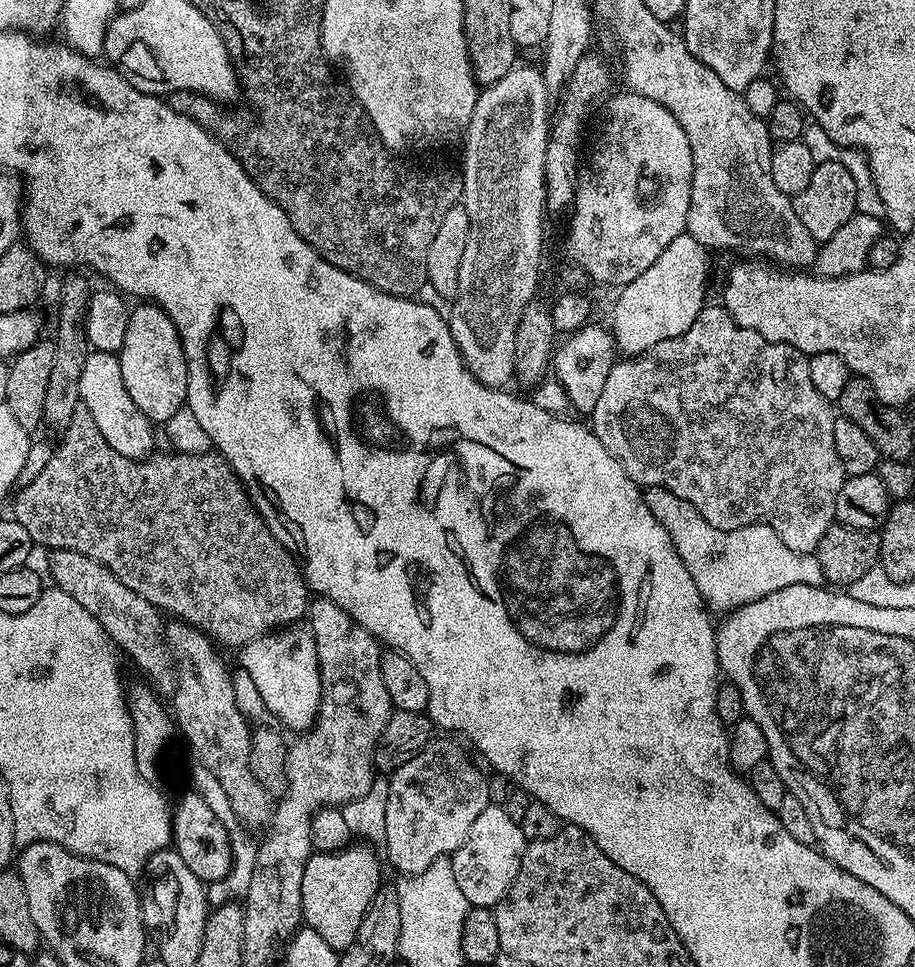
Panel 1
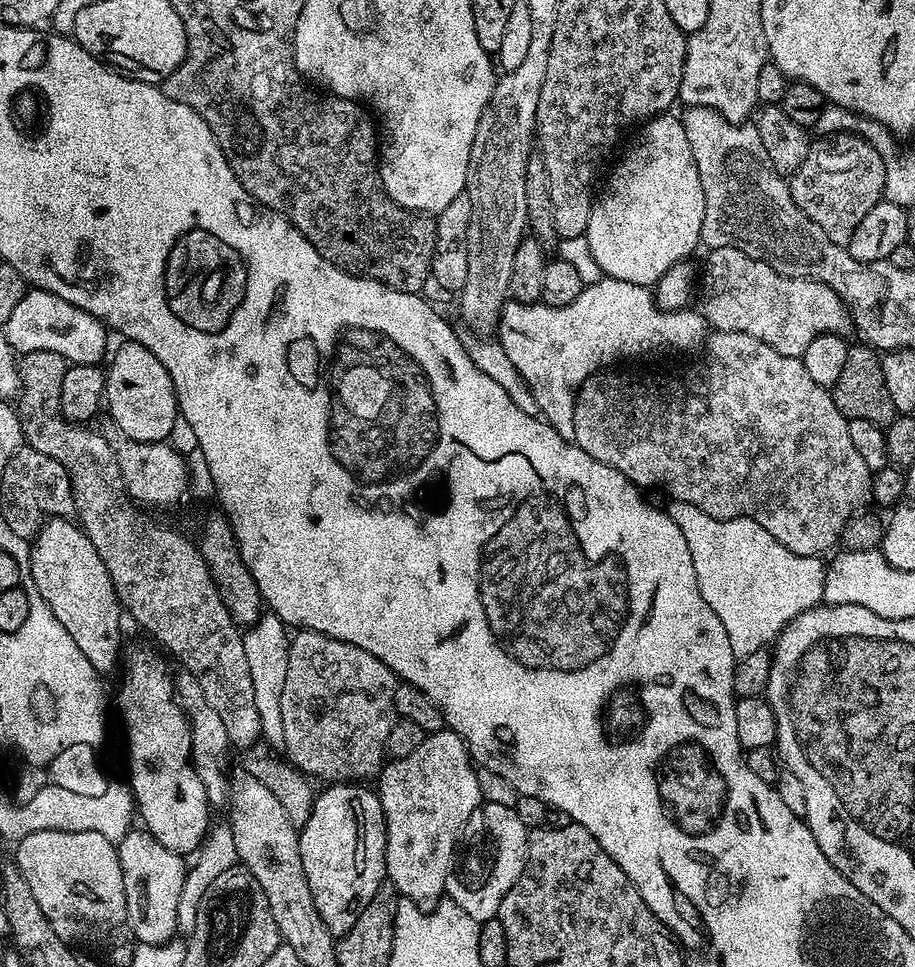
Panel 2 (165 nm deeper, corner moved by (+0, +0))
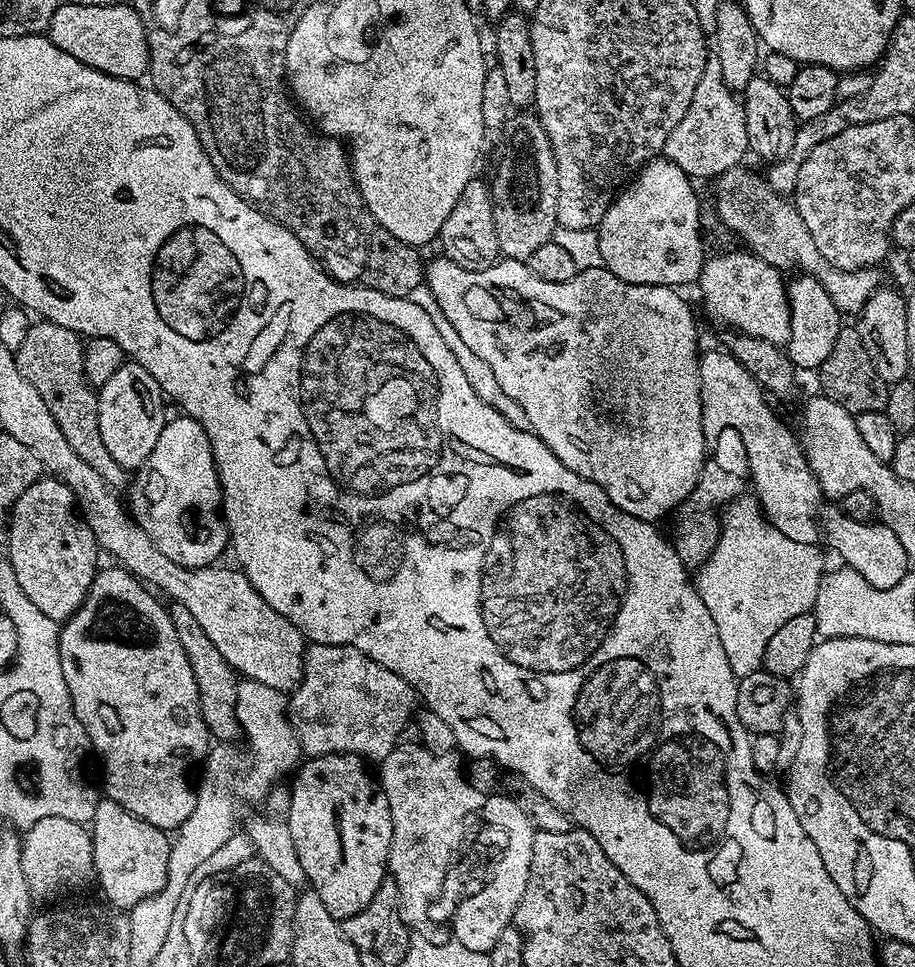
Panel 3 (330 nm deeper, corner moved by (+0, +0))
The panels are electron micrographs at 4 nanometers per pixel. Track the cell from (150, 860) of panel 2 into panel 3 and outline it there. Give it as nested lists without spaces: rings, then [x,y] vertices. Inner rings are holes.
[[[104,798],[96,808],[90,831],[94,880],[100,883],[111,907],[130,910],[166,886],[172,840],[165,829],[150,826],[150,822],[126,811],[118,802]]]

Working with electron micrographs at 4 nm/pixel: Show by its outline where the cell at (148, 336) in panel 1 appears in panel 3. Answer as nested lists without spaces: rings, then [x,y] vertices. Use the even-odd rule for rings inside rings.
[[[131,362],[118,366],[116,373],[99,388],[97,406],[102,443],[120,467],[135,470],[150,458],[154,446],[158,446],[158,434],[162,434],[166,423],[164,404],[166,397],[158,382],[154,382],[142,366]]]

